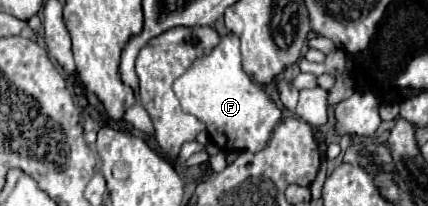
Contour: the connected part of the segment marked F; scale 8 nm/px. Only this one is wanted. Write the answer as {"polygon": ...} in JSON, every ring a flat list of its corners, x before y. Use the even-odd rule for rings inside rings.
{"polygon":[[232,33,224,35,222,41,220,41,220,45,210,55,196,59,194,65,184,75,180,75,174,81,174,93,180,99,182,111,198,117,206,125,210,141,218,149,222,149,226,153,228,151,242,151,242,147,246,151,252,151,252,153,262,151,266,147,266,143,268,143,274,127,282,119,281,110,266,95,266,91,262,87,258,87,256,83,252,83,252,79,244,73,242,59,240,59,240,43,238,43,238,37,232,35]]}

